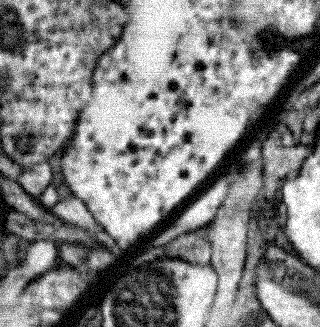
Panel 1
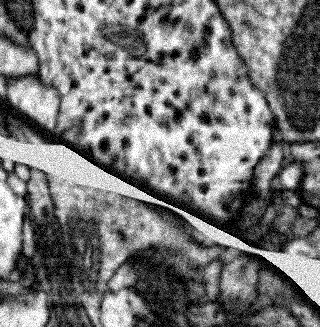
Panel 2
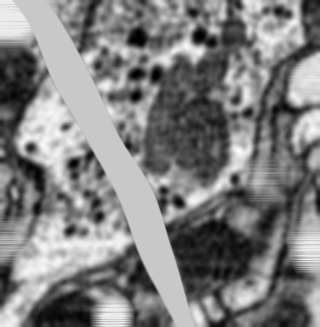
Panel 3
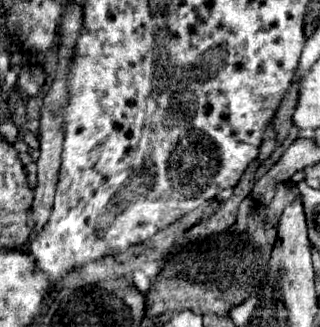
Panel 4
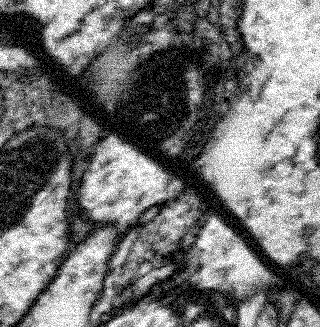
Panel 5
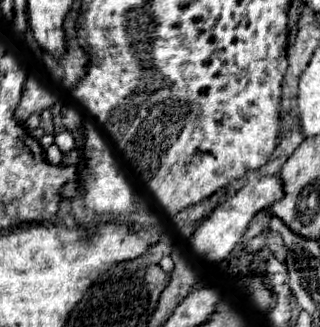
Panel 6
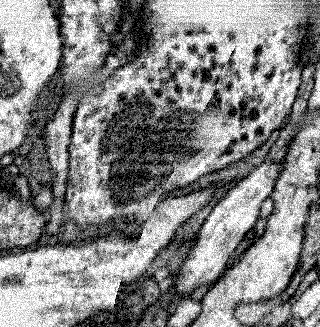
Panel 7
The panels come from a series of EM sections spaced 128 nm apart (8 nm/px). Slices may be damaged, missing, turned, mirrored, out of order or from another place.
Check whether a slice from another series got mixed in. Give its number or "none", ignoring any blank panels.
5

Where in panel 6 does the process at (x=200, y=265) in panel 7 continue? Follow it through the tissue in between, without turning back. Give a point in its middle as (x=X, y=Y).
(x=217, y=237)

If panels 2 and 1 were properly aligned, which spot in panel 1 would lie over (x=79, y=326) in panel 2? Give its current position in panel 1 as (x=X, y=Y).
(x=236, y=320)

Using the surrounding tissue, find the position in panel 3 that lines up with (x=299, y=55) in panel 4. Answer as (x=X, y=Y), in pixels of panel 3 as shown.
(x=301, y=46)

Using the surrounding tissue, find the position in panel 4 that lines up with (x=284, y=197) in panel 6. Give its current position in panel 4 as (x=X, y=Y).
(x=308, y=171)

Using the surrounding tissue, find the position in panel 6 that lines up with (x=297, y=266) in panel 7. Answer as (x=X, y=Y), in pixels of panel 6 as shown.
(x=273, y=306)

